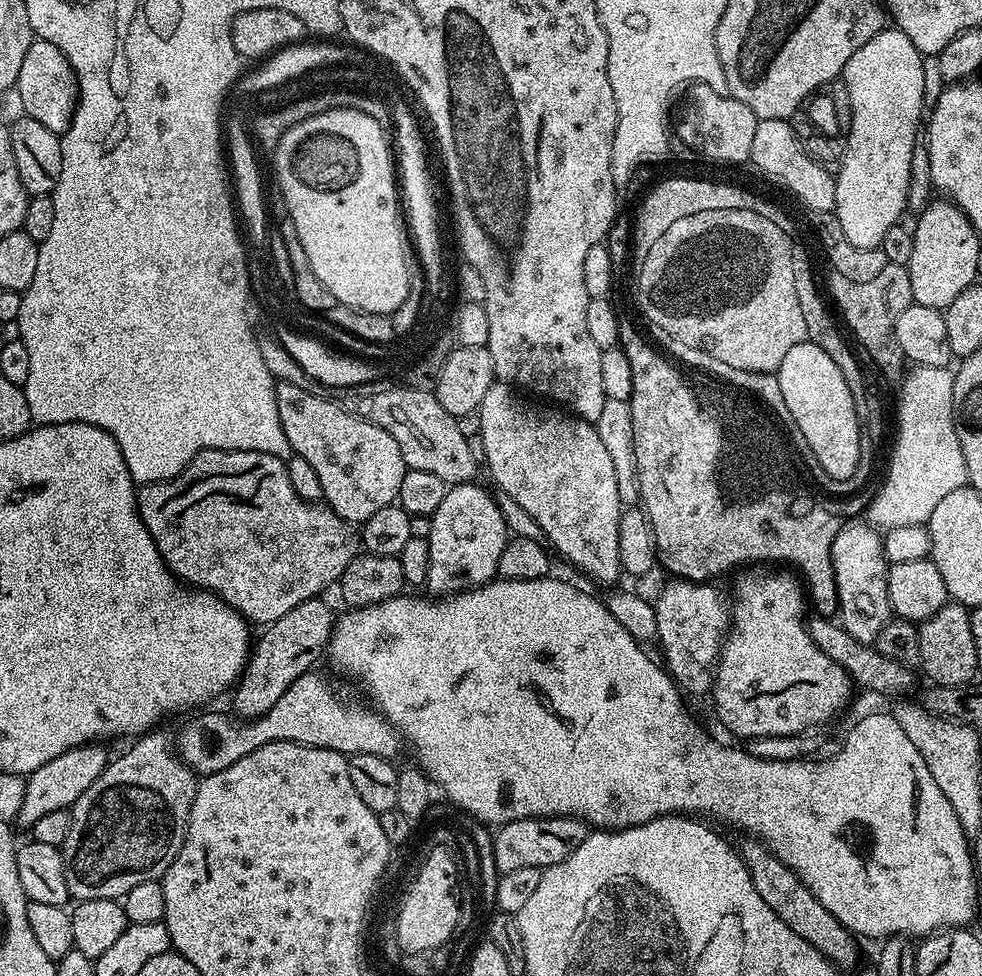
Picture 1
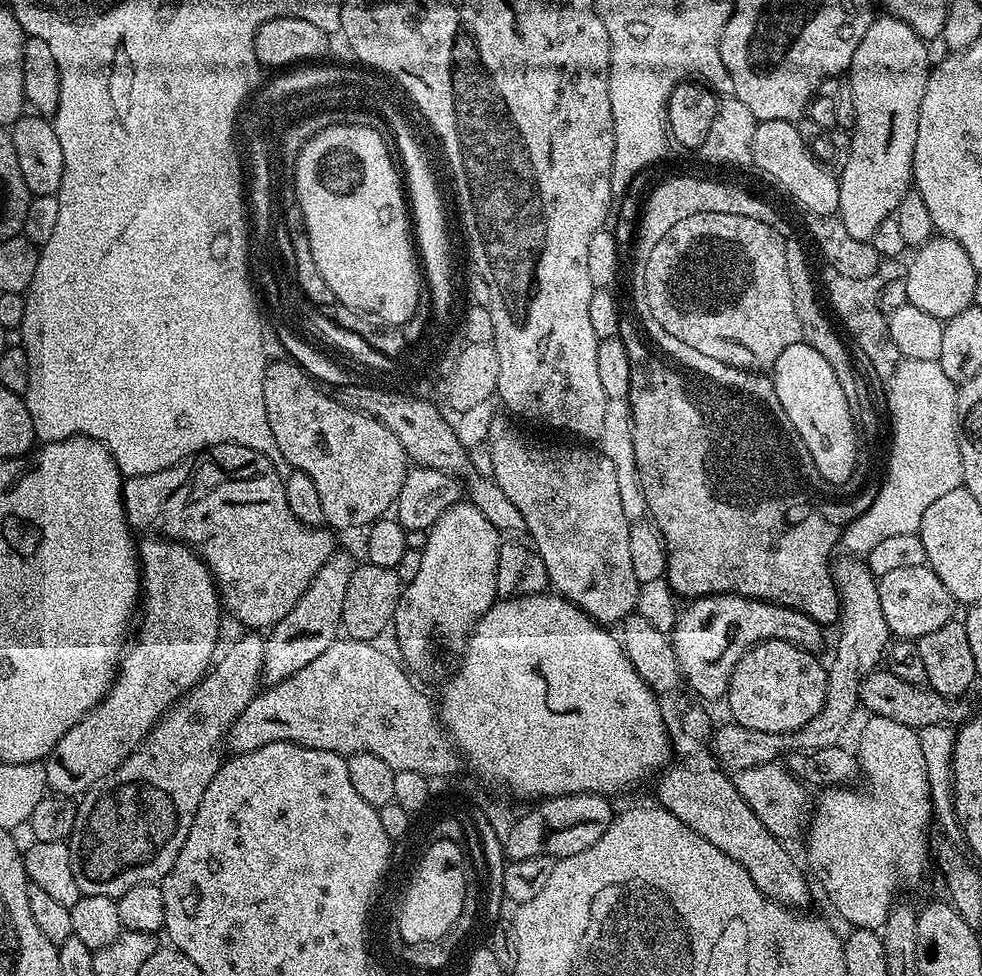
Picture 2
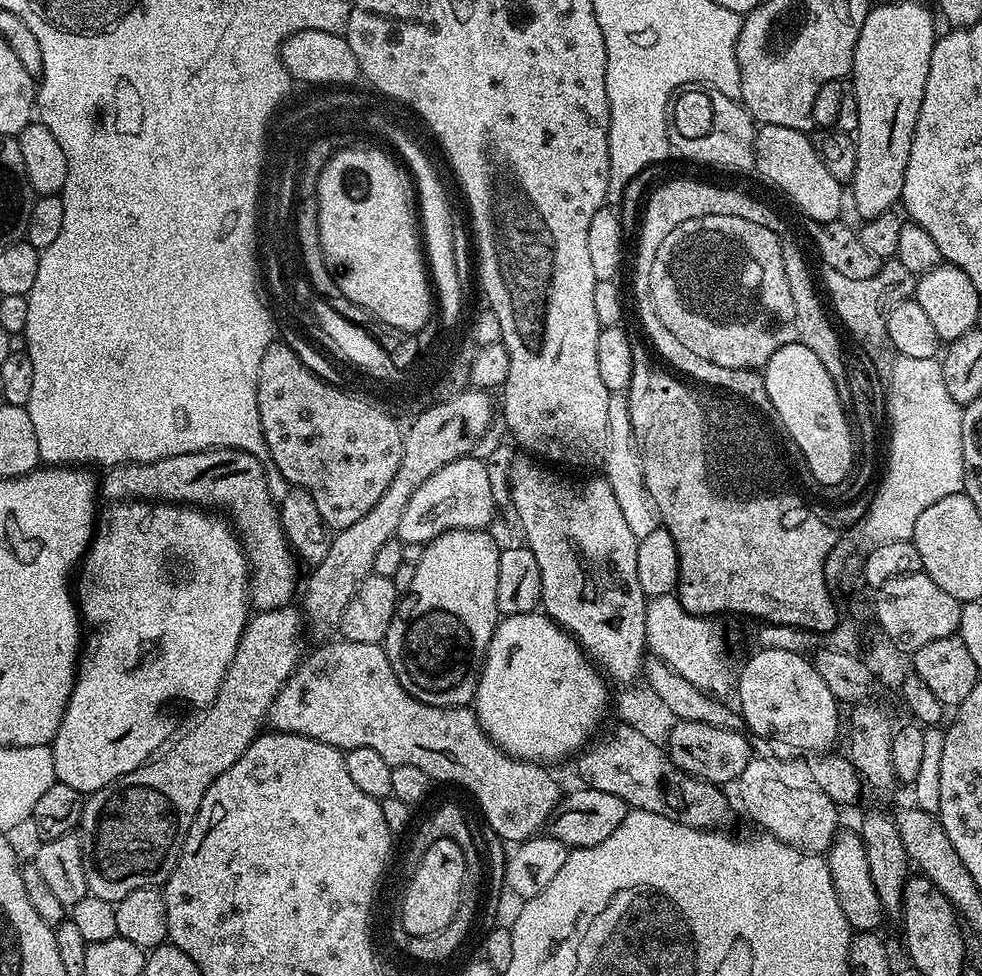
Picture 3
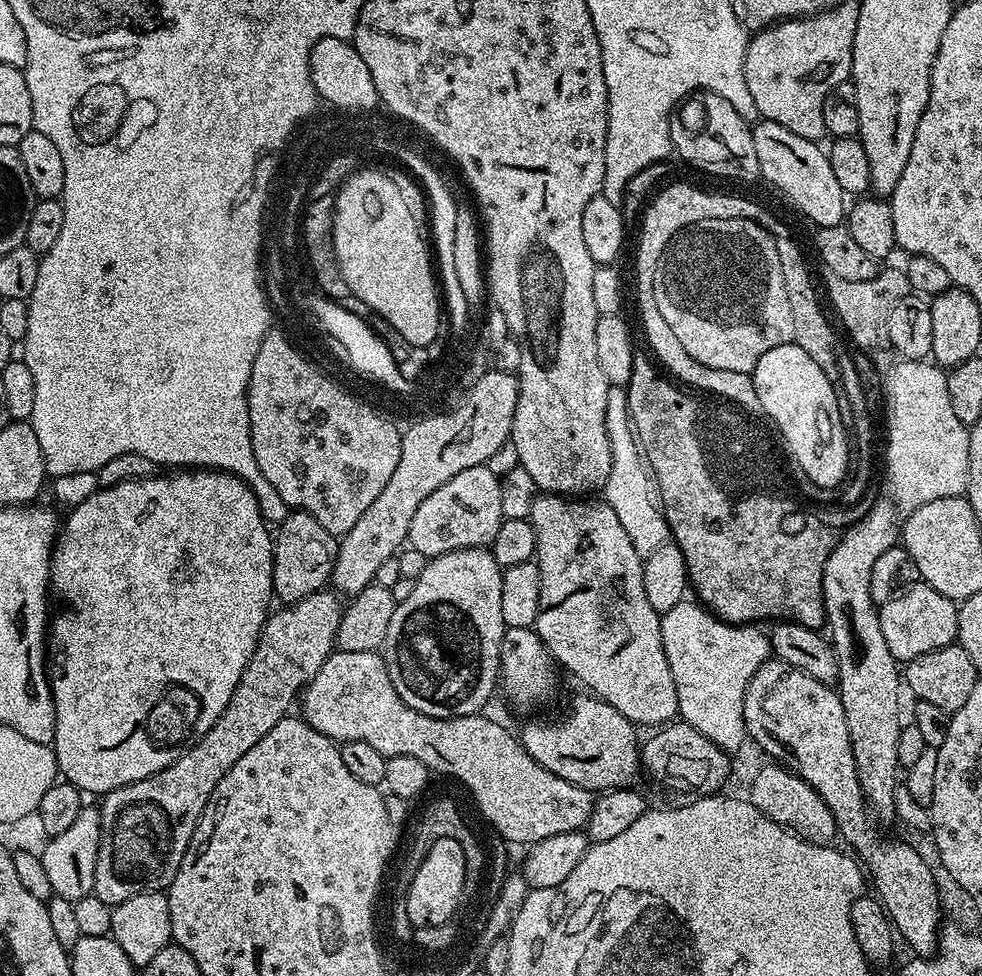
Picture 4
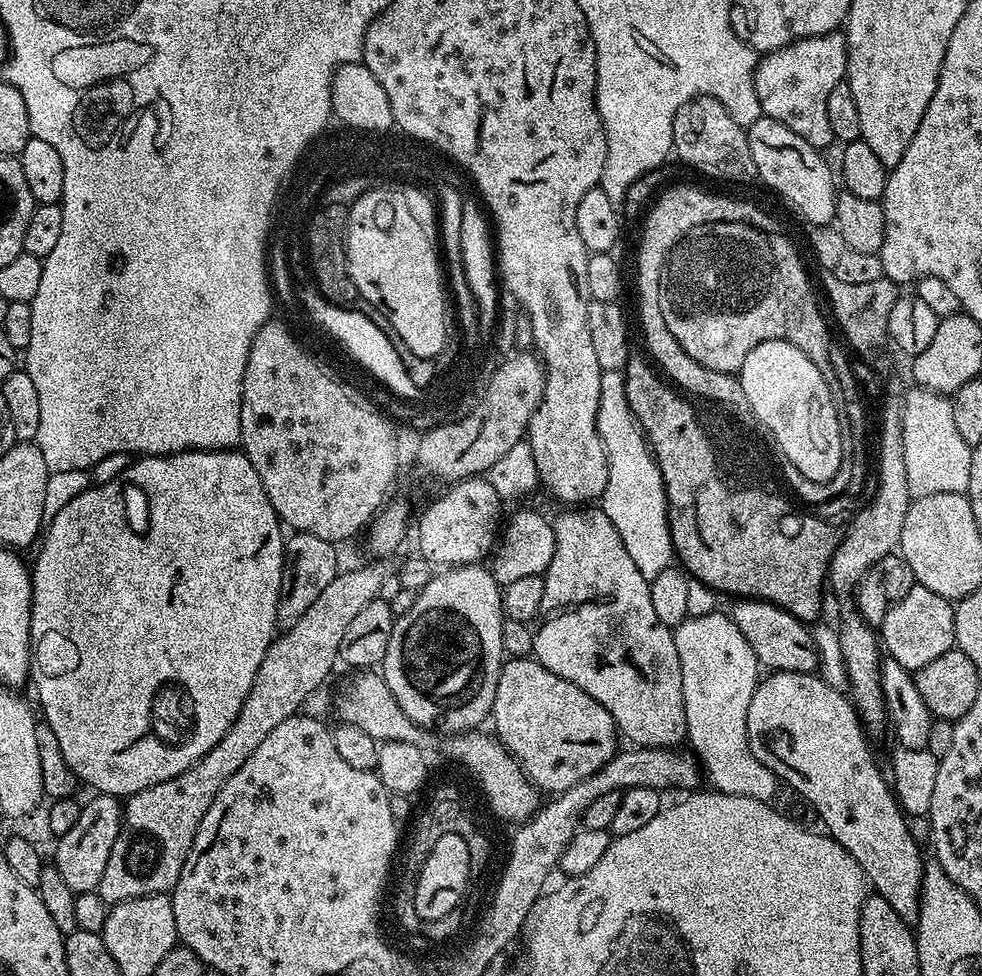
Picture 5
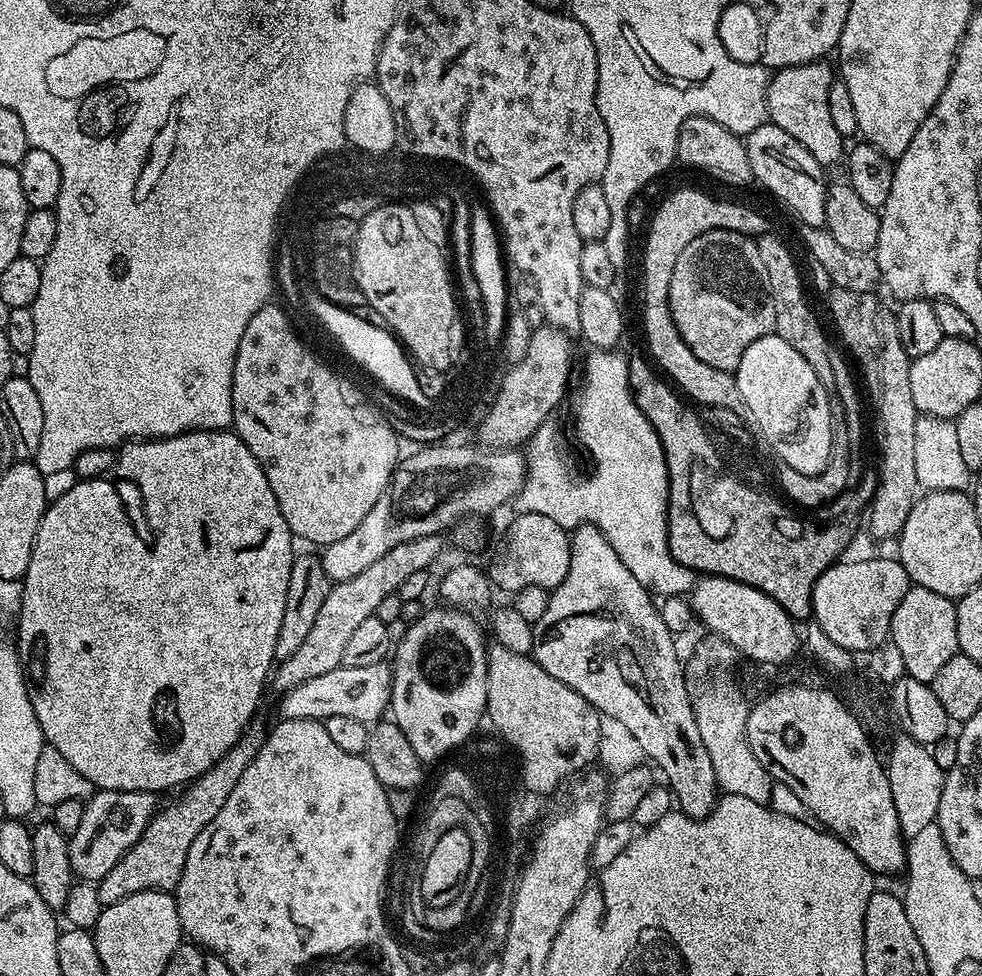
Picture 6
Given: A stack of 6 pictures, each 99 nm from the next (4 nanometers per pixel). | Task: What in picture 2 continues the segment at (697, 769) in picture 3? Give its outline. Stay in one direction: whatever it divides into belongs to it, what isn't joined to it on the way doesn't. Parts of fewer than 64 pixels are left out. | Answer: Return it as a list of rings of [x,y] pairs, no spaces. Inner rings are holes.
[[[845,558],[846,560],[837,559],[834,564],[836,587],[840,591],[840,622],[838,631],[840,631],[840,641],[836,644],[836,661],[833,662],[832,668],[827,669],[828,689],[822,710],[806,726],[802,726],[793,732],[768,732],[762,730],[753,730],[750,727],[744,727],[735,722],[728,724],[715,731],[712,741],[713,753],[718,758],[719,763],[729,771],[739,772],[742,770],[754,768],[760,765],[773,764],[785,757],[789,753],[824,750],[827,747],[839,745],[844,739],[844,731],[852,724],[852,715],[855,714],[856,708],[861,707],[860,702],[860,684],[870,675],[881,667],[880,659],[885,659],[886,649],[890,644],[890,633],[886,626],[886,618],[882,618],[882,602],[878,602],[878,586],[876,585],[877,577],[873,576],[868,568],[867,563],[860,558]]]

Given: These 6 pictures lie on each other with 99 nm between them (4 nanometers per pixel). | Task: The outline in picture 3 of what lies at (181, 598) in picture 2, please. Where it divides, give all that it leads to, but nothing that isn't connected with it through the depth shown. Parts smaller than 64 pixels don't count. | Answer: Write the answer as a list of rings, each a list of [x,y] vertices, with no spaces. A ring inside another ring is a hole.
[[[122,500],[109,503],[107,507],[105,512],[103,509],[99,513],[92,543],[89,544],[82,567],[79,569],[80,581],[77,584],[75,581],[74,584],[79,615],[87,627],[88,624],[92,627],[92,637],[89,640],[87,637],[83,645],[76,682],[72,686],[62,722],[58,726],[56,735],[52,737],[50,745],[54,754],[57,781],[66,786],[74,786],[74,790],[82,794],[102,790],[106,785],[116,781],[119,776],[125,776],[135,768],[141,768],[165,747],[164,739],[168,736],[168,704],[184,704],[187,700],[192,700],[194,707],[206,710],[216,701],[216,695],[226,678],[226,670],[232,664],[234,652],[238,650],[238,644],[244,633],[244,627],[248,625],[250,615],[248,555],[244,553],[244,546],[240,543],[236,529],[223,515],[186,504],[165,504],[151,500]]]

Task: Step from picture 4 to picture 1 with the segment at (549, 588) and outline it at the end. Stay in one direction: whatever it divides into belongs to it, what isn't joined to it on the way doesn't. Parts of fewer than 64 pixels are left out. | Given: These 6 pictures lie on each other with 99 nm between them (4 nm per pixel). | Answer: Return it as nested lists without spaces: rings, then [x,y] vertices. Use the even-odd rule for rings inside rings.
[[[494,382],[490,390],[486,390],[486,398],[482,398],[478,417],[484,447],[483,463],[488,463],[488,472],[497,484],[496,488],[514,498],[538,522],[554,552],[556,547],[557,557],[560,555],[562,559],[569,560],[578,571],[585,572],[600,584],[615,585],[615,580],[622,576],[618,554],[618,522],[622,505],[618,498],[614,461],[602,438],[598,438],[595,423],[555,407],[527,404],[516,392],[519,391],[511,384]]]

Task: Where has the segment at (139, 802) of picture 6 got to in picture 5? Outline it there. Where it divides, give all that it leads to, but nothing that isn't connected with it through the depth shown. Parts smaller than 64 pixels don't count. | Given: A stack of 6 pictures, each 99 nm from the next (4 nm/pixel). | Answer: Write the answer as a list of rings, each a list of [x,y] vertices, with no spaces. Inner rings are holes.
[[[103,794],[93,795],[93,800],[84,800],[78,822],[66,830],[55,841],[56,860],[54,866],[58,874],[62,874],[66,886],[72,892],[94,892],[102,882],[102,870],[106,870],[106,861],[110,858],[110,850],[114,850],[116,836],[120,833],[122,823],[122,804],[115,796]]]

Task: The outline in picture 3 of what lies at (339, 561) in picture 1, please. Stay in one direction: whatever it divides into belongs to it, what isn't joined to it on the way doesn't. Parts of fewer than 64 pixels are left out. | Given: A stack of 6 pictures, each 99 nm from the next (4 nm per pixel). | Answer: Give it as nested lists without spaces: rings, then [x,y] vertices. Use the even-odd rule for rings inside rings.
[[[211,448],[205,452],[174,454],[145,464],[116,464],[103,474],[104,480],[102,476],[98,492],[108,502],[151,500],[223,510],[248,555],[248,599],[251,607],[265,612],[293,603],[297,565],[280,525],[277,501],[268,493],[265,465],[257,456],[236,448]]]

